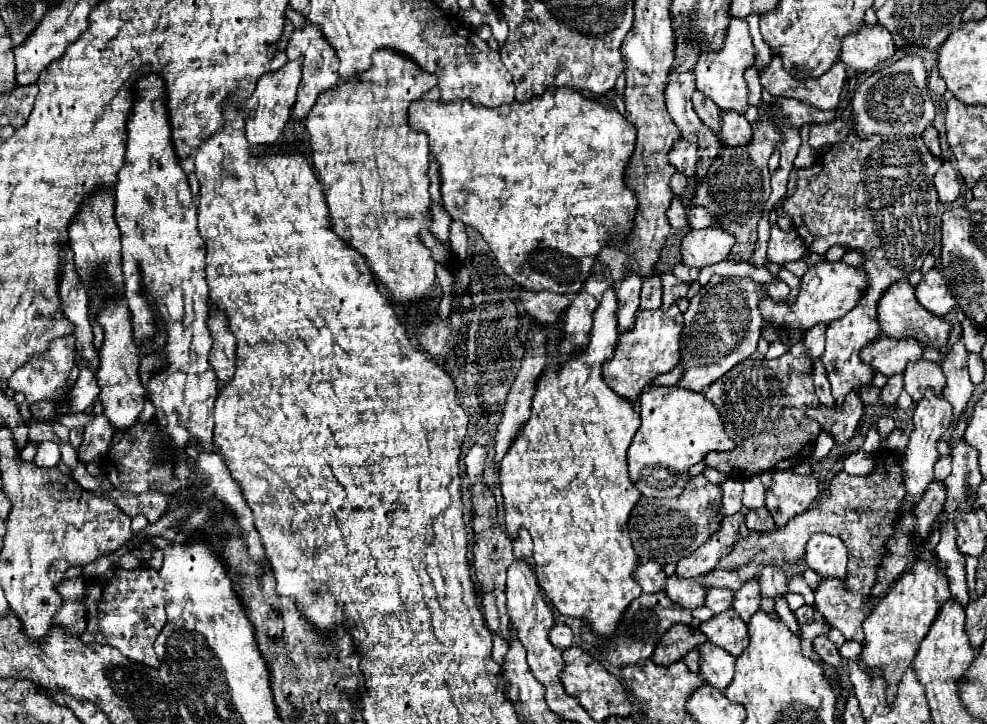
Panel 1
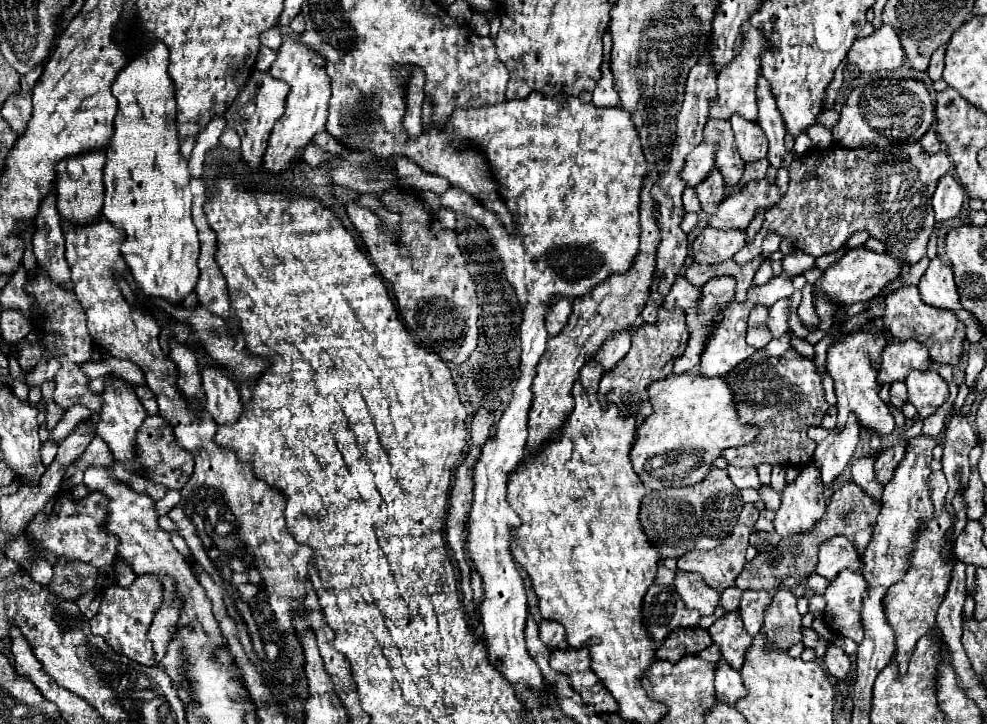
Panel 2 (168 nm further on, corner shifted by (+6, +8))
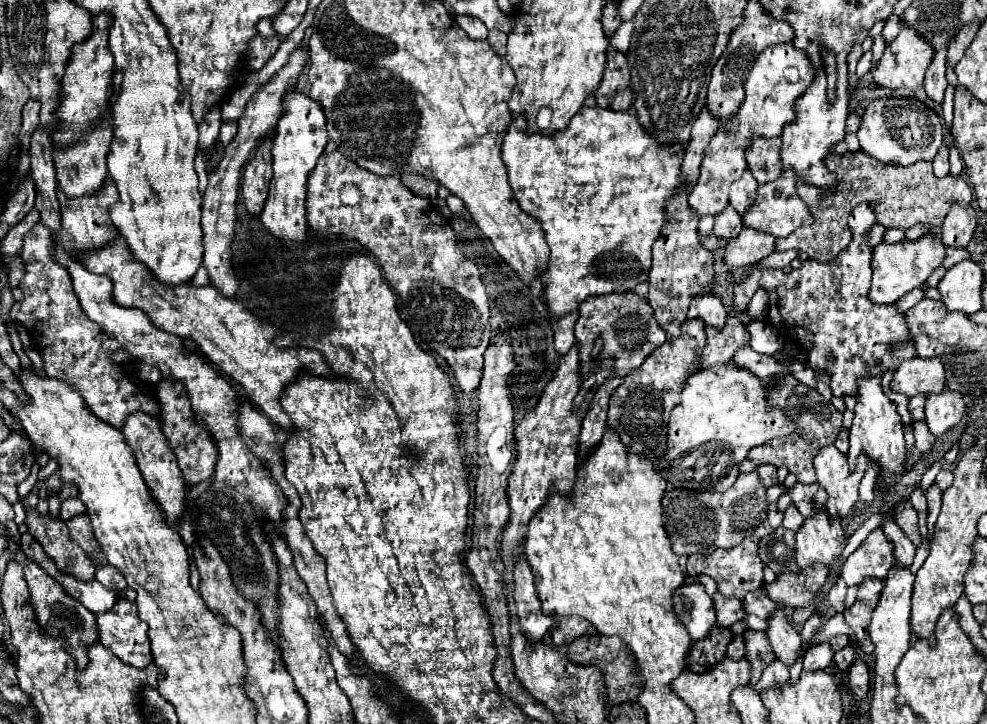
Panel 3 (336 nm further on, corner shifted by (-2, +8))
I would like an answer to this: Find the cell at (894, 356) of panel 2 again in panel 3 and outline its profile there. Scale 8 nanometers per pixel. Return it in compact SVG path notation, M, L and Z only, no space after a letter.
M915 357L911 361L903 361L891 381L891 389L907 397L915 397L919 393L923 395L941 393L943 387L945 371L939 359Z

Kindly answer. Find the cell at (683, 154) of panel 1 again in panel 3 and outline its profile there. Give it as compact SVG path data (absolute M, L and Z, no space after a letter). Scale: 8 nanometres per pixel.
M723 145L719 149L707 149L701 163L699 181L689 195L689 205L695 209L695 213L699 217L719 215L729 205L731 183L737 181L745 169L747 161L743 147L733 145L733 149L729 149Z

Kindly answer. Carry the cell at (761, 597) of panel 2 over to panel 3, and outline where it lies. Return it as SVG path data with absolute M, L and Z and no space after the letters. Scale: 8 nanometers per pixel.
M779 609L771 619L769 619L769 629L765 631L771 647L777 655L777 659L785 661L785 665L791 669L795 665L795 661L805 653L801 649L801 637L797 633L797 629L787 621L785 613Z

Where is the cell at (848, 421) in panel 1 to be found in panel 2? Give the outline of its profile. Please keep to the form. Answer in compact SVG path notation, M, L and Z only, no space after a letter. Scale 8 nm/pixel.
M849 413L849 421L845 429L825 429L813 427L809 429L809 437L817 443L813 461L821 471L821 479L825 485L835 481L845 467L859 443L859 425L857 419Z

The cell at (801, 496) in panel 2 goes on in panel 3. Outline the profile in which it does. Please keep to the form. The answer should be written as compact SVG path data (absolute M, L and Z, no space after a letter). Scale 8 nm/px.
M825 509L817 511L805 521L797 537L797 563L801 569L811 567L811 563L821 563L829 571L837 571L835 565L847 545L841 521L831 521Z

